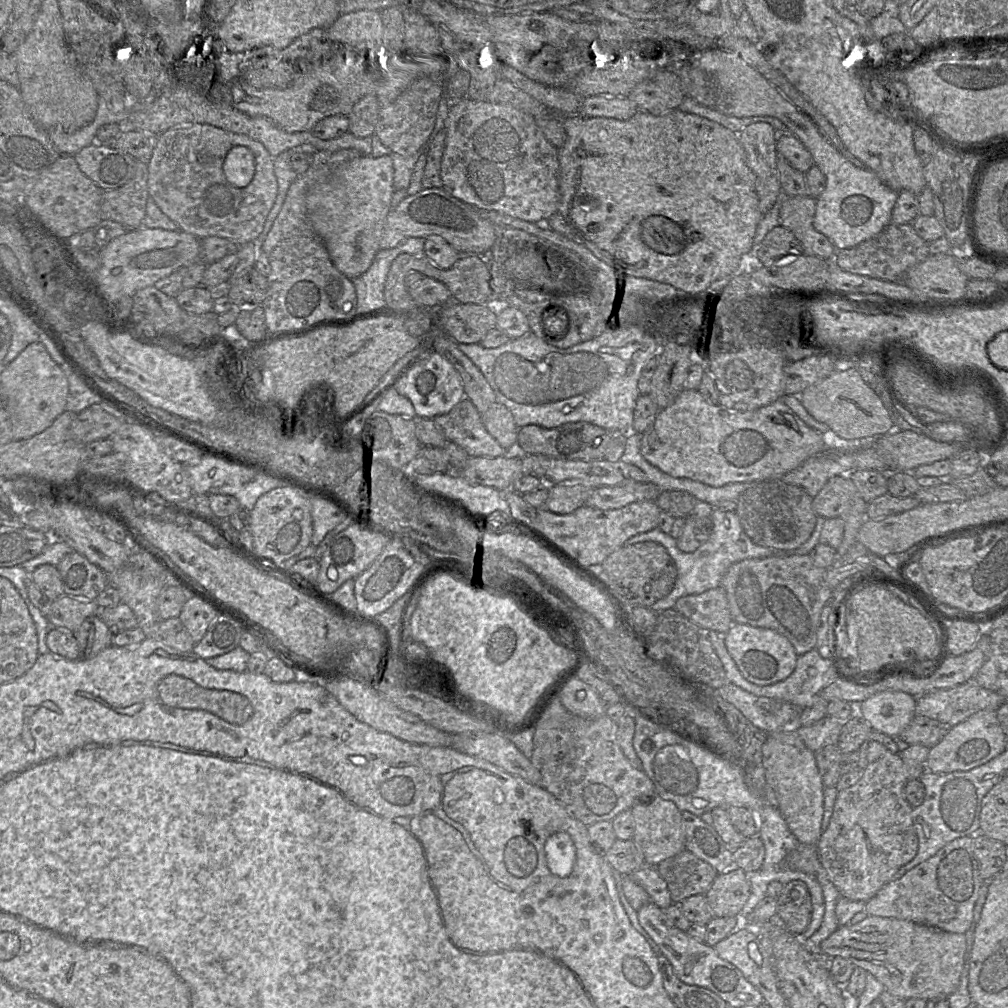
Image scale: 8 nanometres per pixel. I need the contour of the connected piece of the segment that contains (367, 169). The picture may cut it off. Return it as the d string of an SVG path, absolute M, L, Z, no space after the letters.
M360 156L342 163L328 178L313 185L306 195L306 215L323 241L336 269L353 280L365 273L380 250L385 219L395 191L394 168L389 156Z

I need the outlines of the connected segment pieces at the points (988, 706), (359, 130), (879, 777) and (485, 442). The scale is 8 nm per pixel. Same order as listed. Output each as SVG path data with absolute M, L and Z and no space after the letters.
M969 680L954 688L916 698L915 716L925 716L954 727L979 711L996 711L1005 701L1003 696Z
M370 94L361 98L348 114L349 132L357 138L371 137L380 112L380 104L375 95Z
M870 741L867 765L860 779L853 786L838 791L829 825L816 844L820 863L841 897L866 903L916 855L918 838L913 827L913 808L906 802L903 789L908 781L919 779L924 771L925 764L907 763L898 753L892 754L878 742Z
M463 398L449 413L433 418L447 441L462 447L470 457L504 456L508 451L487 431L471 400Z

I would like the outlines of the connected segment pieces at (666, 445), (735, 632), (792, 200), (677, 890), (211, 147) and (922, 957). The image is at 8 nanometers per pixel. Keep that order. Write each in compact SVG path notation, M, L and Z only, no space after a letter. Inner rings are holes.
M684 389L666 408L660 409L653 424L641 434L642 456L662 472L675 478L689 478L721 487L730 483L779 479L808 458L826 452L824 435L801 420L782 399L750 411L738 411L711 404L697 390Z
M734 623L726 633L725 645L741 674L753 684L772 685L785 680L795 670L798 656L793 645L774 630Z
M784 196L780 207L780 225L793 232L803 247L803 255L833 261L836 248L813 226L816 198L812 196Z
M686 849L661 861L656 870L666 882L674 904L693 895L705 895L718 875L710 864Z
M179 124L157 136L157 143L148 162L148 192L161 211L175 222L181 231L198 239L216 236L244 245L259 237L278 190L274 174L275 157L264 145L243 134L225 131L208 124ZM235 146L248 148L255 158L255 173L251 182L242 188L231 185L224 173L223 163L229 150Z
M867 916L855 925L840 926L821 942L819 951L828 958L841 957L865 969L894 996L930 1001L948 999L958 988L966 946L965 934L896 918Z

